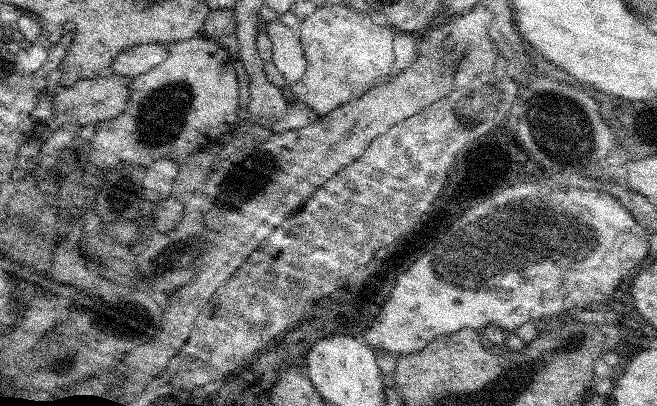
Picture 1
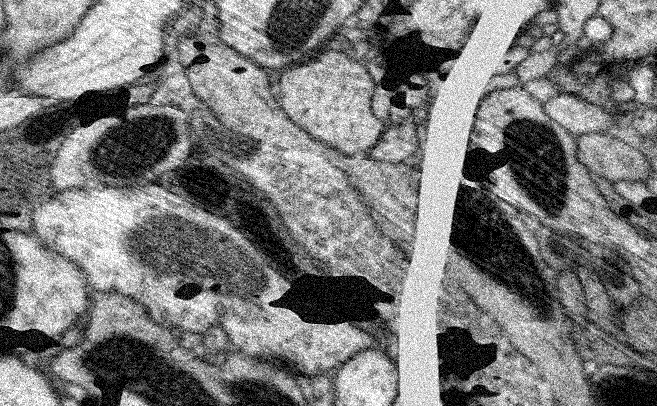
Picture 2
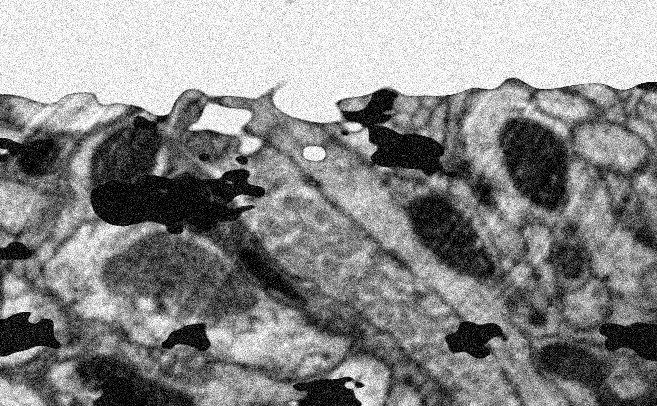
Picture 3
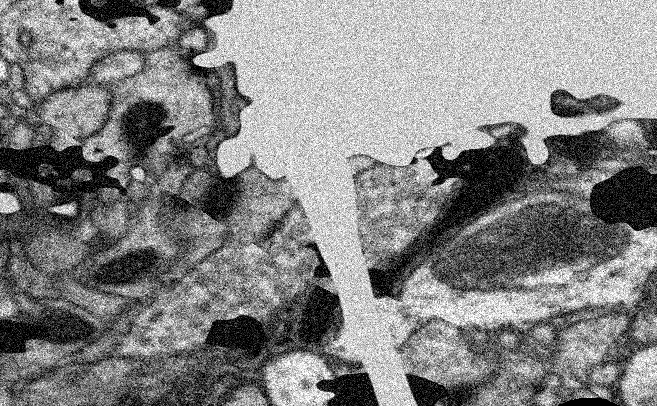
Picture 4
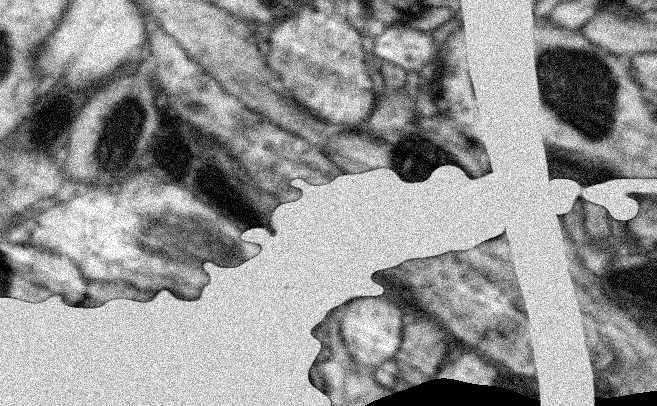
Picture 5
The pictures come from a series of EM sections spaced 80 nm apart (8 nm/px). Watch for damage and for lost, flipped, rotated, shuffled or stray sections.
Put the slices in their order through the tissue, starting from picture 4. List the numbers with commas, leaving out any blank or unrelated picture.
4, 1, 3, 2, 5

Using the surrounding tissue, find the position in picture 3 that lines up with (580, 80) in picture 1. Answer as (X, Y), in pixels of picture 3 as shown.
(108, 118)

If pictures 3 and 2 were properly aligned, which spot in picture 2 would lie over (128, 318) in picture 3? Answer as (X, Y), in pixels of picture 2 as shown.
(143, 299)

